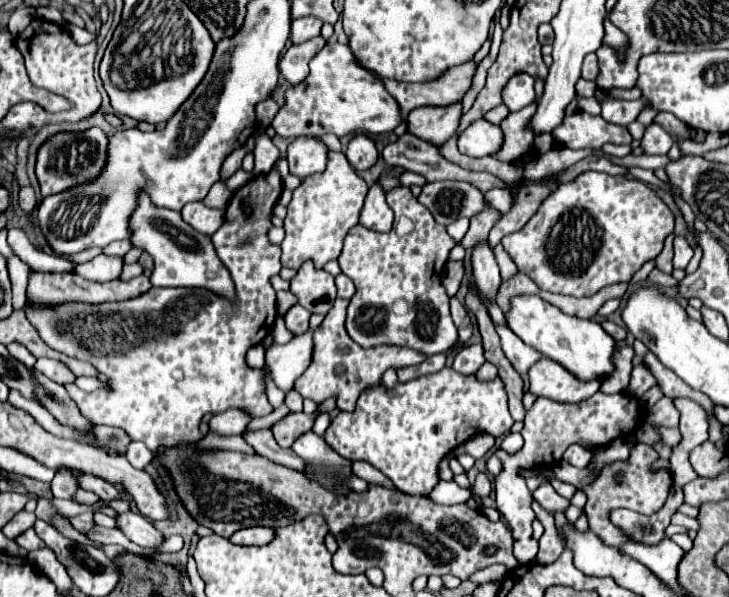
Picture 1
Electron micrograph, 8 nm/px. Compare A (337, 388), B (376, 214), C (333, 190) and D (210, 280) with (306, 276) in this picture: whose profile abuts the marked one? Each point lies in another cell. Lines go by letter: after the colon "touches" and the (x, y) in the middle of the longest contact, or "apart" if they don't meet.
A: touches (332, 306)
B: apart
C: touches (312, 265)
D: apart

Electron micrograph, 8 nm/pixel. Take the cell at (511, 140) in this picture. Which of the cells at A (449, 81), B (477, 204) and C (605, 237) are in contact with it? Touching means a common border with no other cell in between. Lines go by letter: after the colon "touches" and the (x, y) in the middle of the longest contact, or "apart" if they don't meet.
A: apart
B: apart
C: apart

